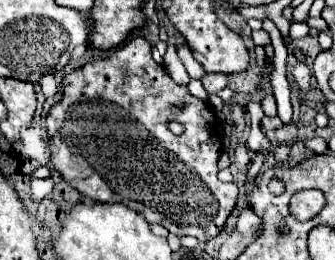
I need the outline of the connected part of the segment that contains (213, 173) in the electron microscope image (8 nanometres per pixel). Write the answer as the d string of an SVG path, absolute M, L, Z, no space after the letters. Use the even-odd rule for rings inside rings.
M136 36L132 40L128 40L124 46L116 46L108 52L108 56L104 58L96 58L92 62L86 62L82 68L76 68L72 70L70 74L64 76L62 80L62 96L60 100L50 108L48 116L46 116L46 128L48 128L48 148L50 148L50 160L54 164L54 168L62 174L64 182L68 186L72 186L74 190L78 190L82 196L94 200L94 202L108 202L108 204L124 204L128 206L130 210L136 210L140 216L146 218L146 222L150 224L160 224L164 228L168 228L172 234L176 236L194 236L198 238L200 242L206 242L210 238L214 238L220 228L224 226L228 214L232 212L234 204L236 204L236 196L238 196L238 188L234 182L220 182L218 180L218 156L222 154L222 142L224 142L224 130L222 130L222 124L218 122L216 114L214 114L214 108L200 100L200 98L194 98L186 86L182 84L176 84L170 74L166 72L166 68L162 64L156 64L154 58L152 58L152 52L150 52L150 42L142 36ZM174 104L184 104L184 108L180 112L172 112L170 108ZM170 122L178 122L184 126L184 134L176 136L170 132Z

